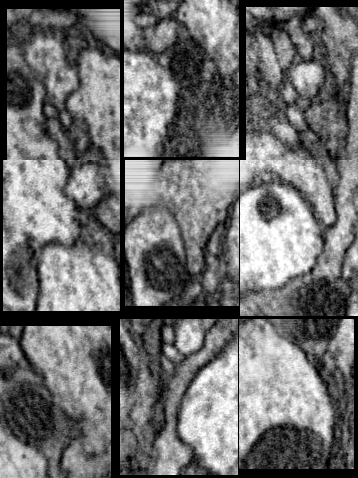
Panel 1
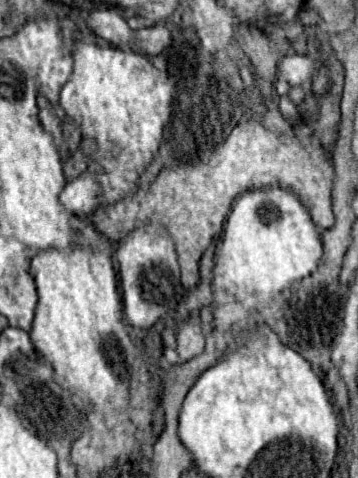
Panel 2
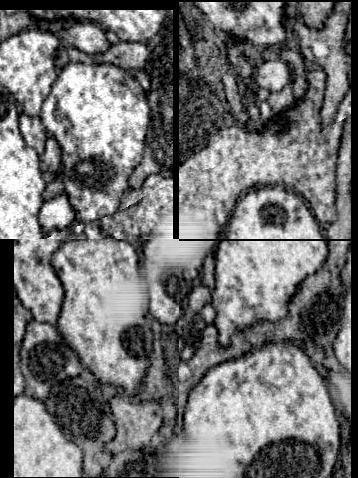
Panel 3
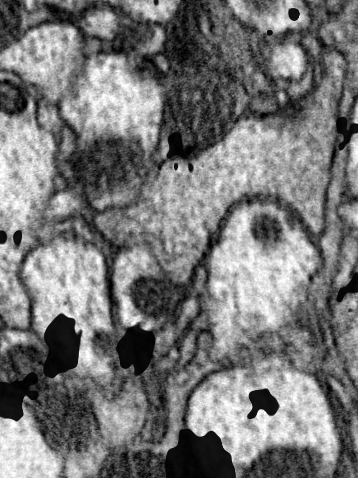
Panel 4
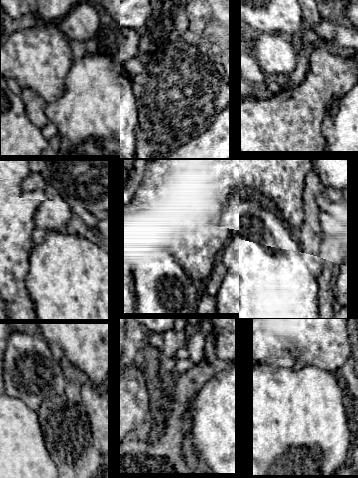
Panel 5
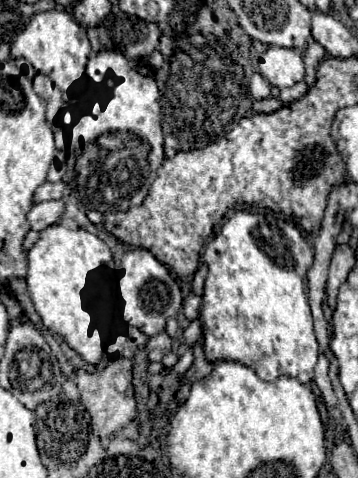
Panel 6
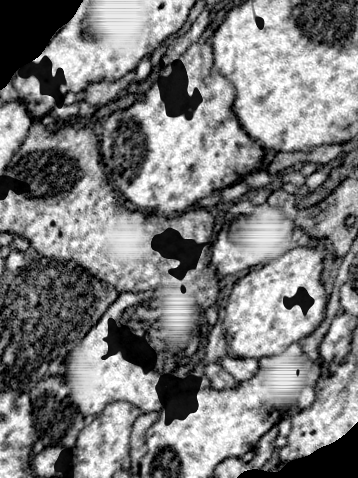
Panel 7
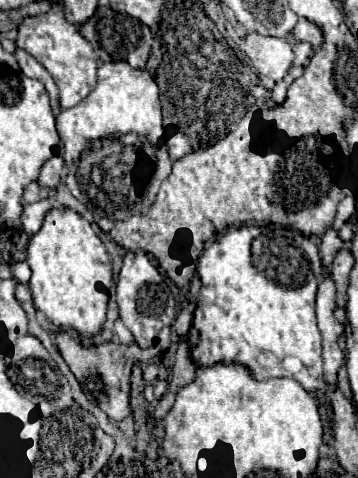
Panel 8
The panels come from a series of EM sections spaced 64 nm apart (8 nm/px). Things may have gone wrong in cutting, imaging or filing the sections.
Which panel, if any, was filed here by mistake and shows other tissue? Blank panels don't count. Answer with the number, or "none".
none

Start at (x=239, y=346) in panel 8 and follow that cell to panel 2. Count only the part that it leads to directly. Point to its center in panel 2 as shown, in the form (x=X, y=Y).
(x=270, y=241)

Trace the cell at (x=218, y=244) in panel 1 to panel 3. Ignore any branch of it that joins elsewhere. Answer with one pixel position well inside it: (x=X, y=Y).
(x=208, y=274)

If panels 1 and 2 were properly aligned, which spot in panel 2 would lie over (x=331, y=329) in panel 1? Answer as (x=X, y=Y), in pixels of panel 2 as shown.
(x=335, y=338)

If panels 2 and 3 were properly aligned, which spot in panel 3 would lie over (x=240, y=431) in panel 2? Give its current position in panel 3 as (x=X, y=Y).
(x=244, y=428)

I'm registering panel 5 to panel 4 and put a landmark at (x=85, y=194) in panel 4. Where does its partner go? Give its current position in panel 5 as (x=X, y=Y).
(x=64, y=194)

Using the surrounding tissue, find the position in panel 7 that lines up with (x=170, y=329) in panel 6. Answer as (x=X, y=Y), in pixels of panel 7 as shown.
(x=259, y=199)

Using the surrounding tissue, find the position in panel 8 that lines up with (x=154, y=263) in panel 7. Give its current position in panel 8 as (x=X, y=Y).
(x=174, y=208)

